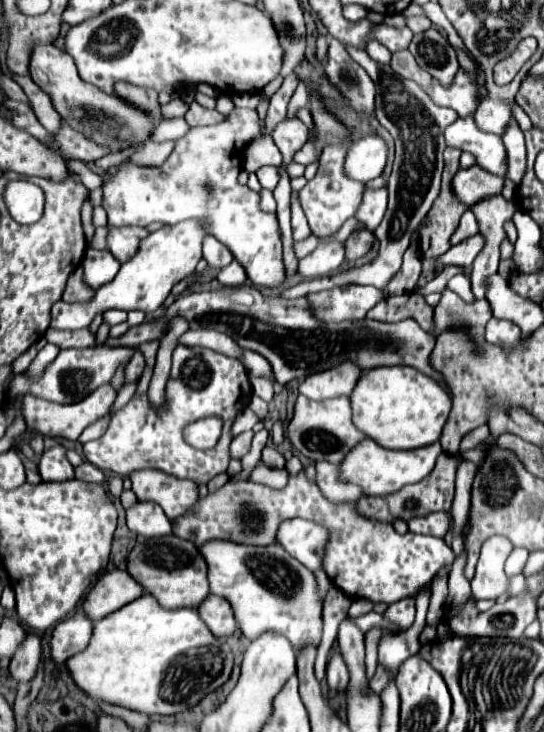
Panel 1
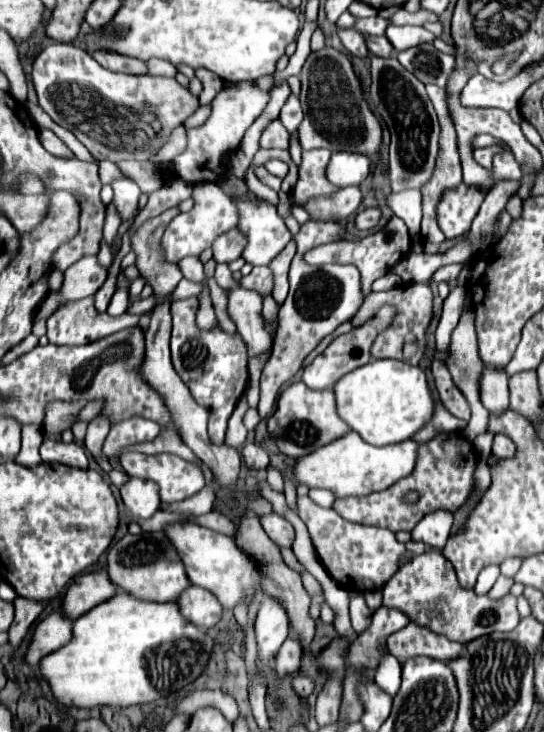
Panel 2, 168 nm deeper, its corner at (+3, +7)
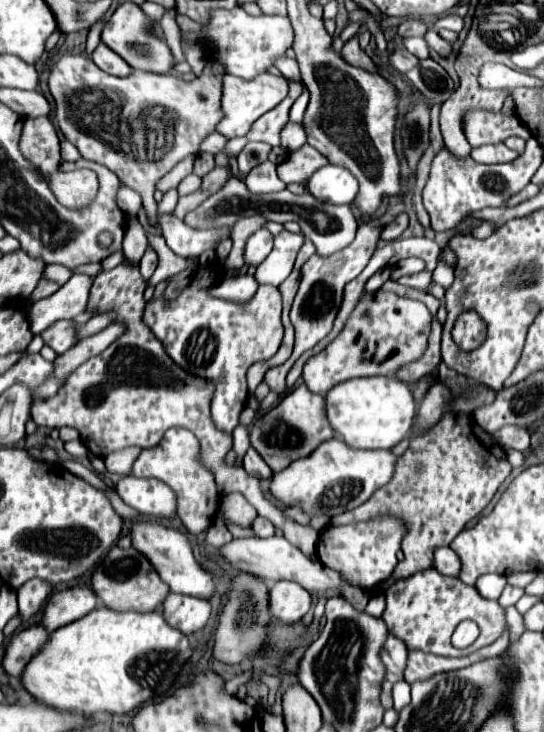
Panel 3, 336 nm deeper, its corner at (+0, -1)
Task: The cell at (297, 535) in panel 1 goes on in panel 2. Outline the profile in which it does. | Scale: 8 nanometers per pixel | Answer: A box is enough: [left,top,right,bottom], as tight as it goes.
[260,513,294,547]

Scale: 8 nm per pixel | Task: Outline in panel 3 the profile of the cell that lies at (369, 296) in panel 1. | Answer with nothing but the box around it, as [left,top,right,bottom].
[265,203,403,395]

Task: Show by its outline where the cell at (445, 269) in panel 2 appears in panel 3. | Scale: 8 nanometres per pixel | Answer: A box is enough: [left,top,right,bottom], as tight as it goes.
[397,269,433,293]

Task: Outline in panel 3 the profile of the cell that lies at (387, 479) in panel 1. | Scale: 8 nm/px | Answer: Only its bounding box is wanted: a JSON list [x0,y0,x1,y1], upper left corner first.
[271,437,399,517]

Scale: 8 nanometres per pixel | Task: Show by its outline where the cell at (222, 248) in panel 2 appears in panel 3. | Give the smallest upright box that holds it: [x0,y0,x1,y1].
[243,229,273,265]

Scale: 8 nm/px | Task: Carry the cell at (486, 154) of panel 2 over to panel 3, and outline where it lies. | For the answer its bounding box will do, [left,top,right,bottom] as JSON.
[471,143,517,165]

